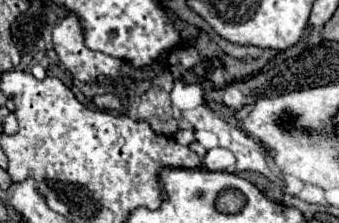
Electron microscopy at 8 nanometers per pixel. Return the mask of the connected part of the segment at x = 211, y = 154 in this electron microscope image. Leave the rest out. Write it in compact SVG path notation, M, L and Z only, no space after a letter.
M212 148L208 150L208 154L204 156L204 168L206 170L214 170L214 172L224 172L230 170L236 164L236 158L230 150L226 148Z

